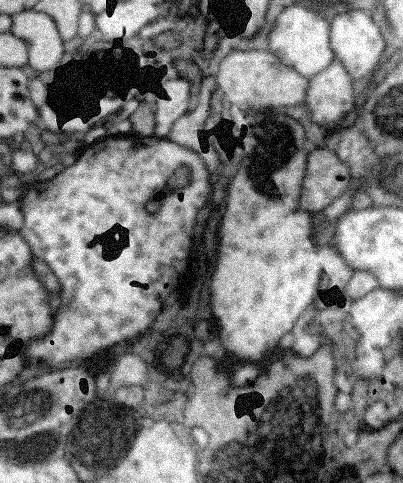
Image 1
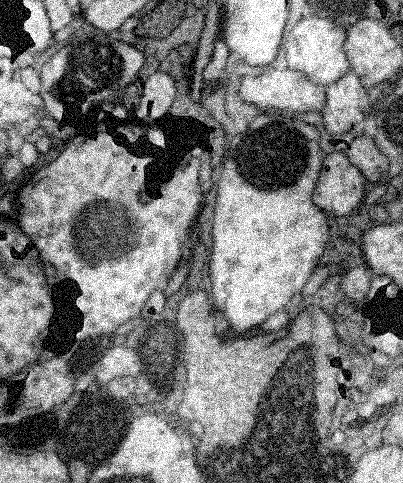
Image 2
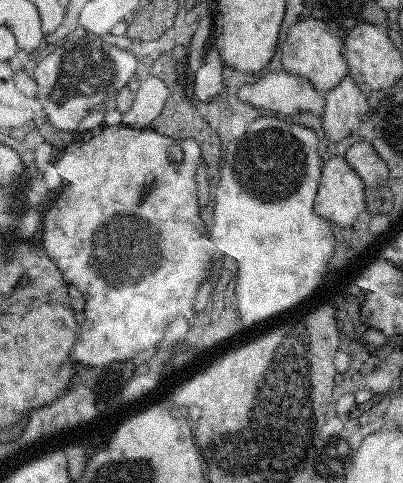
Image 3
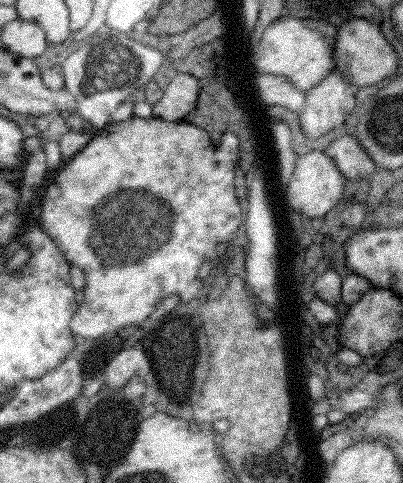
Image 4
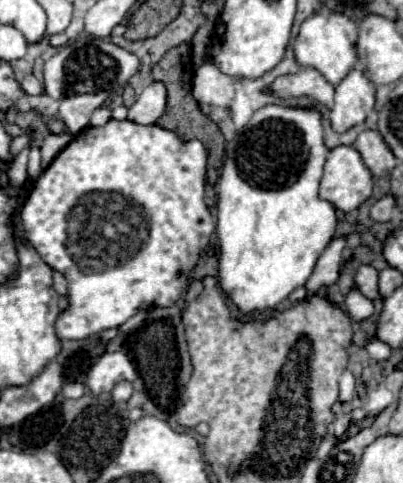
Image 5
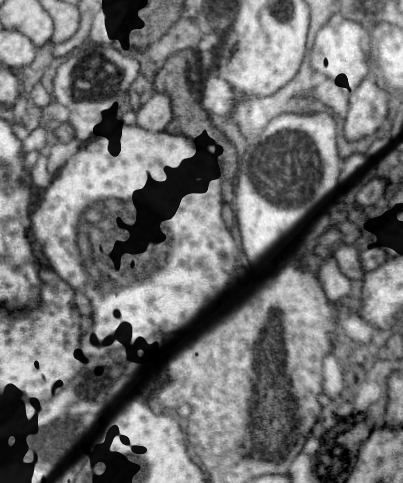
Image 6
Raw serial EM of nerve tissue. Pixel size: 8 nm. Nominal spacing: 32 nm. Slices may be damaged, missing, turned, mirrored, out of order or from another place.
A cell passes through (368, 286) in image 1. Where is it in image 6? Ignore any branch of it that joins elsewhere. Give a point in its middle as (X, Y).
(373, 257)

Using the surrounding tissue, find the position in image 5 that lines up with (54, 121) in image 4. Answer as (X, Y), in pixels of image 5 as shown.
(33, 124)

